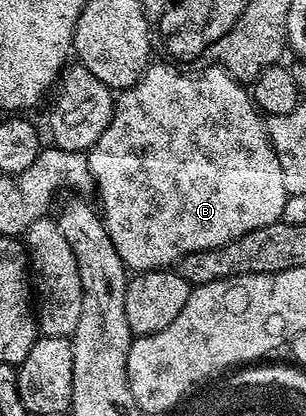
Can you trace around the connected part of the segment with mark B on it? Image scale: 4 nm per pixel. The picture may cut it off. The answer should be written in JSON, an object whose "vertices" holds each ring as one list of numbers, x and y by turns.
{"vertices":[[164,63,158,64,157,67,156,64,149,66,136,84,119,92,110,125,106,133,98,137,98,141,91,151,87,152,87,156,96,194,98,193,100,197,100,212,107,232,110,233,114,247,118,250,125,266,136,273,173,266,183,255,221,247,223,243,234,241,254,229,262,229,271,223,281,222,289,196,286,185,282,181,282,165,278,165,278,157,268,139,265,116,252,100,249,88,223,69,204,71,201,75,183,75,180,71,171,71]]}

